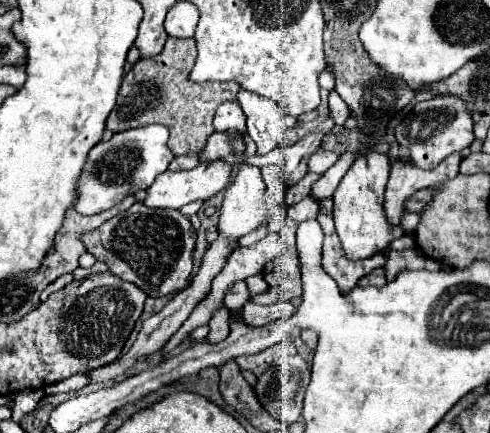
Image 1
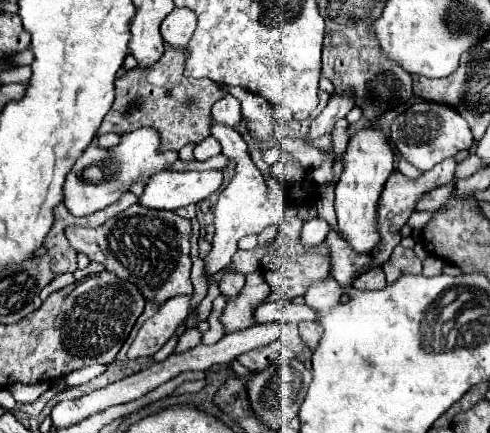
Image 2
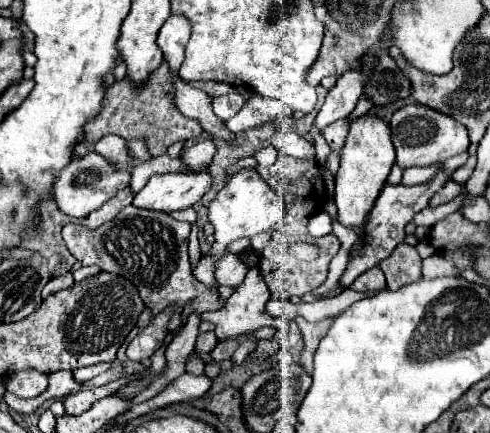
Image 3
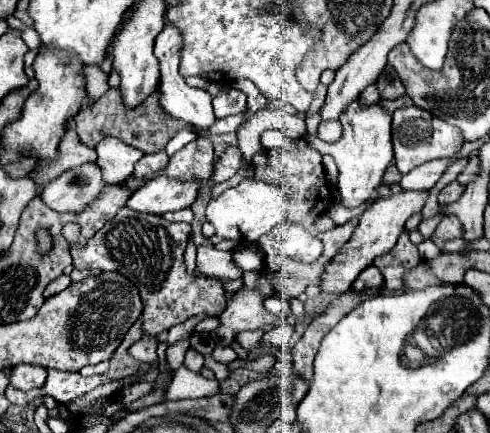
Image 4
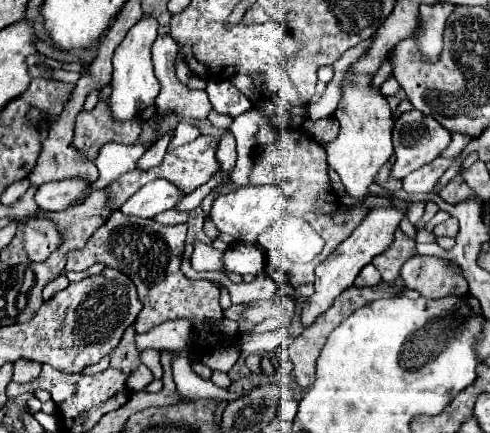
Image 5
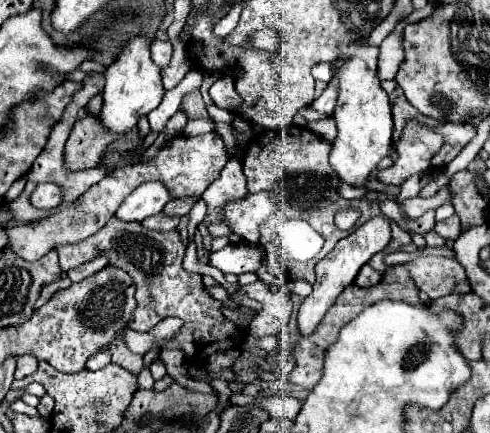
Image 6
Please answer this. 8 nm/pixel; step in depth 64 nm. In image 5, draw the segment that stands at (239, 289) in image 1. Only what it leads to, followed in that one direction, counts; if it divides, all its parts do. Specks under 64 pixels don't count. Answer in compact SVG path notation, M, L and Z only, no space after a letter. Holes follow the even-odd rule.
M194 242L194 252L192 252L192 268L202 272L202 270L214 270L214 272L226 272L222 266L222 252L206 246L202 242Z

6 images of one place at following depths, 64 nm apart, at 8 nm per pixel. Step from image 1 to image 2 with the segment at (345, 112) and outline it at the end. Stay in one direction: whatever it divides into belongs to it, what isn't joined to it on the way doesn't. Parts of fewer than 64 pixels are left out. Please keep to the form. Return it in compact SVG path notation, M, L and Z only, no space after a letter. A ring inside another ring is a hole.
M338 120L334 130L332 130L332 156L334 156L334 162L338 162L346 150L346 144L348 144L348 120Z

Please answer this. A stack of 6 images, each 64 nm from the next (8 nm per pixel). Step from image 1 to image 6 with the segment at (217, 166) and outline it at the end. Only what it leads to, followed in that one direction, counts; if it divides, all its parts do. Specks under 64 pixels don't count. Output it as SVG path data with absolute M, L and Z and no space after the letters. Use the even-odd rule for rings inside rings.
M144 182L140 184L140 188L130 192L130 196L120 204L114 216L124 222L142 222L144 218L158 214L168 200L170 196L164 184Z

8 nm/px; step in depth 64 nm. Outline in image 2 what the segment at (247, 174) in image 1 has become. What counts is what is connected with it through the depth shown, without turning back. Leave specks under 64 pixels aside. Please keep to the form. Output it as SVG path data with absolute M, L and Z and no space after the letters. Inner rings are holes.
M210 118L210 136L214 136L220 144L222 144L222 152L236 160L236 174L234 178L230 180L230 184L220 192L218 196L218 202L216 206L212 208L212 214L214 214L214 226L216 226L216 236L214 236L214 242L212 242L212 250L210 254L204 258L204 278L208 282L208 294L206 298L202 300L202 304L196 308L196 318L198 322L202 320L208 320L210 316L210 310L212 310L212 300L220 294L220 288L214 284L212 276L216 272L220 272L224 266L228 266L228 262L232 262L232 256L234 252L238 250L236 248L236 242L242 238L242 236L248 236L248 234L260 234L266 226L270 224L276 224L280 218L282 218L282 208L274 206L272 200L270 200L270 192L268 192L268 186L266 186L266 180L262 176L262 172L254 166L254 162L250 160L248 156L248 146L244 142L244 138L230 126L224 126L224 124L216 124L212 118Z

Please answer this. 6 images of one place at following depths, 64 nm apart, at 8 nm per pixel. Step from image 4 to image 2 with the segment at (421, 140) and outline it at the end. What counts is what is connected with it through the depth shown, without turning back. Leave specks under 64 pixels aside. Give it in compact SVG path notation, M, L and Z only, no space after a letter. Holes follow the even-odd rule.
M432 102L412 104L406 112L398 114L392 120L390 140L394 142L398 154L422 172L432 170L438 162L452 158L462 150L468 150L474 142L468 122L458 112L454 112L448 106L440 106L440 104L432 104Z

